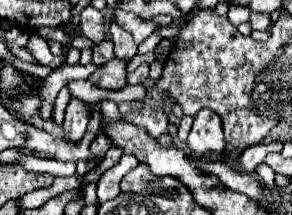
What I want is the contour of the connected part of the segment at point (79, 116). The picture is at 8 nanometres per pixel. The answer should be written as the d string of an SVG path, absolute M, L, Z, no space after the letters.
M70 99L68 107L66 107L66 117L64 117L64 139L78 143L84 133L86 133L86 125L88 125L88 115L90 115L90 107L80 101L80 99Z

